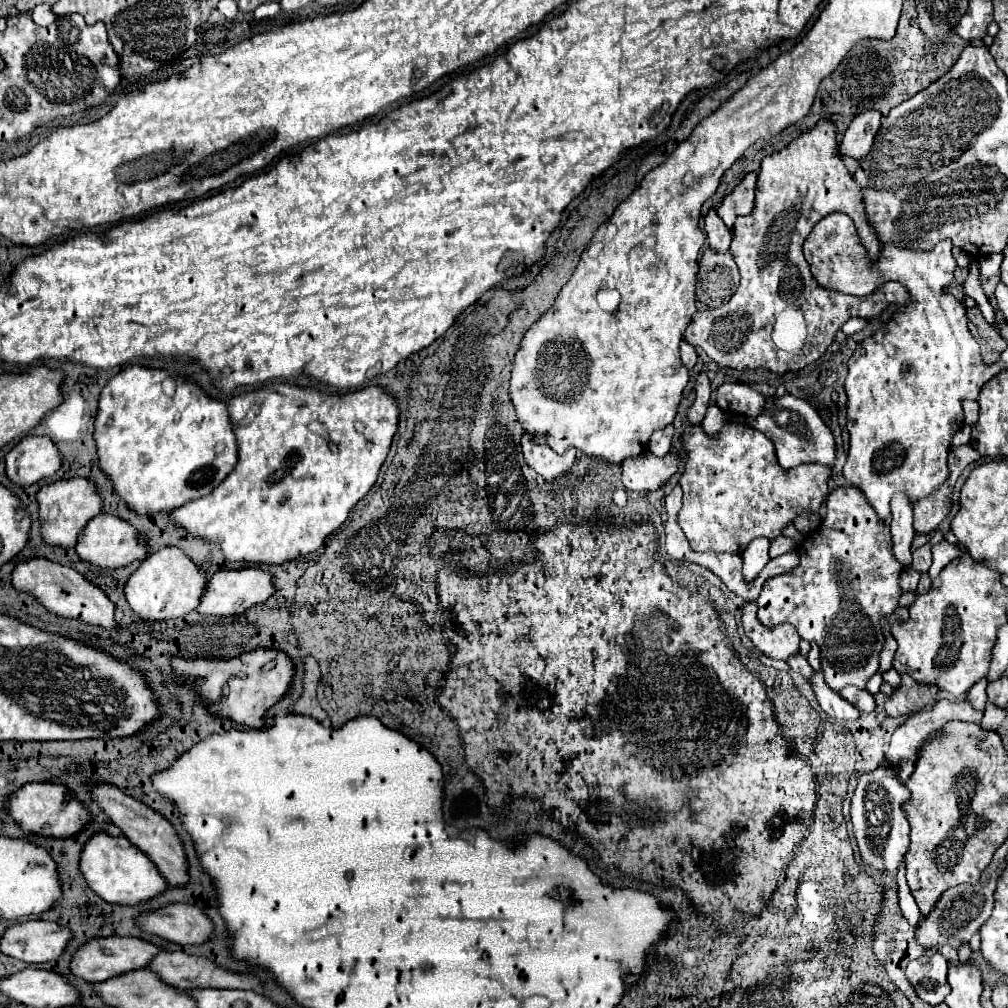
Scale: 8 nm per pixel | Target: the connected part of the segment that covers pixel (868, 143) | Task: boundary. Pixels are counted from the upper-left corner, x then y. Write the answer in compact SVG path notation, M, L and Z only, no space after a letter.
M876 110L858 114L850 122L848 130L844 132L842 142L838 144L838 154L842 158L856 158L856 160L864 158L872 148L874 136L880 128L880 120L882 120L882 114Z

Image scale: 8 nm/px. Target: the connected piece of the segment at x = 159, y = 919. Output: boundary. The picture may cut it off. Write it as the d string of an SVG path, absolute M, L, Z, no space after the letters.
M170 904L162 910L140 914L142 930L178 944L204 944L214 934L212 920L196 906Z

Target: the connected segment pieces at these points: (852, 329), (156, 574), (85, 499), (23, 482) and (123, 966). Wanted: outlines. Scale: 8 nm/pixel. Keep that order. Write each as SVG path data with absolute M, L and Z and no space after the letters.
M853 317L841 328L842 332L849 336L861 331L867 325L867 320Z
M166 546L150 554L140 568L126 582L126 600L130 608L144 620L170 620L186 616L196 610L202 602L202 596L208 586L208 574L198 568L180 548Z
M68 478L68 480L58 480L54 484L44 486L38 492L38 506L40 506L44 540L48 544L74 548L78 542L78 534L84 530L84 526L98 512L102 512L102 494L96 486L96 482L92 482L88 478Z
M26 436L6 454L6 474L18 486L30 486L56 474L62 454L48 436Z
M102 938L102 940L94 940L94 942L88 942L86 946L82 946L76 956L72 958L72 974L82 978L82 980L88 980L88 982L104 982L108 978L114 978L114 976L120 976L120 974L126 974L126 972L132 972L132 970L140 970L140 968L148 968L150 962L154 960L156 954L160 954L164 948L160 946L154 946L146 940L140 940L140 938Z

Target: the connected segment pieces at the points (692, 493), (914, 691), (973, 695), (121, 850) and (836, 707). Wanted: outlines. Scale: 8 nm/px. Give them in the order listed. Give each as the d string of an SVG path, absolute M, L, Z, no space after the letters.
M724 424L718 438L708 438L702 426L690 426L684 434L684 464L686 472L680 478L684 490L684 506L678 514L678 522L696 552L742 552L754 538L764 536L774 540L782 528L792 524L798 512L812 510L818 514L820 504L828 494L826 480L832 470L828 466L796 466L794 470L782 470L778 466L774 444L760 432L742 424Z
M908 674L902 676L900 684L894 688L894 694L884 704L888 716L904 716L904 714L922 710L924 708L924 700L922 700L924 686L926 684L914 682L914 678L910 678Z
M986 676L980 680L980 682L976 682L972 688L970 688L970 692L968 692L968 702L972 702L972 706L974 708L978 708L978 710L984 710L984 706L986 706L986 700L988 700L988 696L986 696L986 686L988 686L988 680L986 680Z
M98 832L86 842L80 858L80 870L88 886L110 904L136 906L140 902L152 900L168 888L166 878L158 872L150 858L144 852L140 852L138 846L134 846L124 836L112 836L108 832Z
M814 672L812 678L810 678L810 684L814 688L814 694L816 694L816 700L818 700L820 708L828 716L844 718L844 720L856 720L858 718L858 710L848 700L844 700L838 692L834 692L826 686L822 672Z

